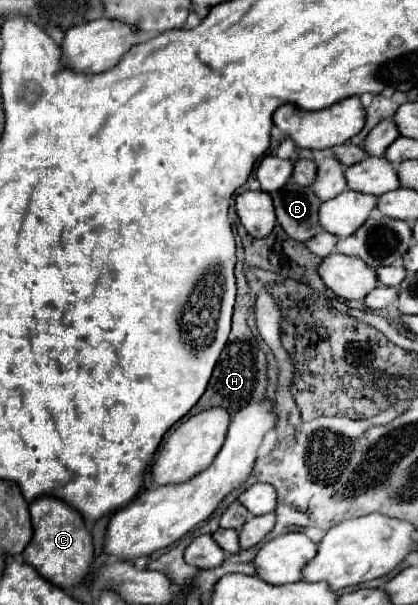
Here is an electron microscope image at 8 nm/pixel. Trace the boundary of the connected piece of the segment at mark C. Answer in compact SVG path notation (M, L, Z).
M40 496L32 500L30 514L32 514L34 536L22 552L24 562L34 566L38 574L42 574L56 586L66 588L78 584L88 574L94 556L92 536L84 524L82 514L56 496Z

